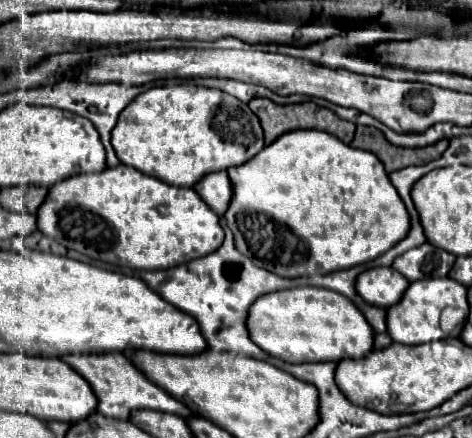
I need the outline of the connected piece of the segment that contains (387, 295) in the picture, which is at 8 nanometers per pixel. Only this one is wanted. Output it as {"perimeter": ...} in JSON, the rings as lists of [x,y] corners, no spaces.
{"perimeter":[[[392,267],[366,269],[356,279],[356,291],[368,303],[384,307],[384,309],[396,305],[396,301],[400,301],[400,297],[408,289],[408,285],[410,285],[408,279]]]}

